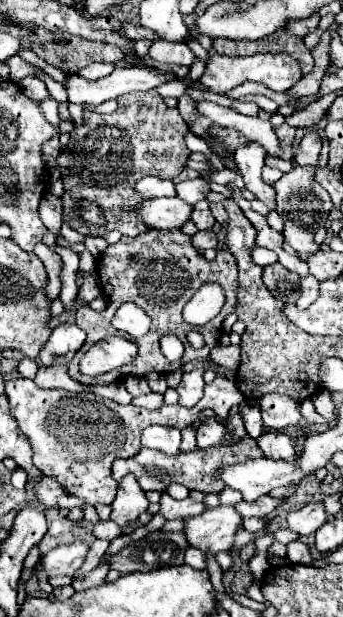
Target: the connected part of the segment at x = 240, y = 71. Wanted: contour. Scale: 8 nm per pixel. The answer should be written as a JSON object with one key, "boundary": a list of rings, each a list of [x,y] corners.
{"boundary":[[[210,46],[208,56],[210,56],[210,60],[208,60],[206,72],[202,74],[202,78],[198,82],[206,90],[210,90],[214,94],[222,94],[222,96],[226,96],[232,88],[236,88],[236,86],[240,86],[248,80],[250,82],[260,82],[274,92],[286,92],[288,88],[292,88],[302,78],[298,62],[294,62],[294,58],[290,58],[286,54],[254,54],[254,56],[248,56],[248,58],[232,58],[232,56],[214,54],[214,48]]]}

